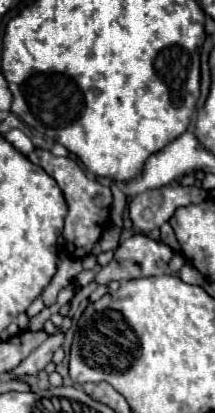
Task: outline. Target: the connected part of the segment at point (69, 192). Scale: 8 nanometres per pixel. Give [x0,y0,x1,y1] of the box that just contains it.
[29,148,113,258]

